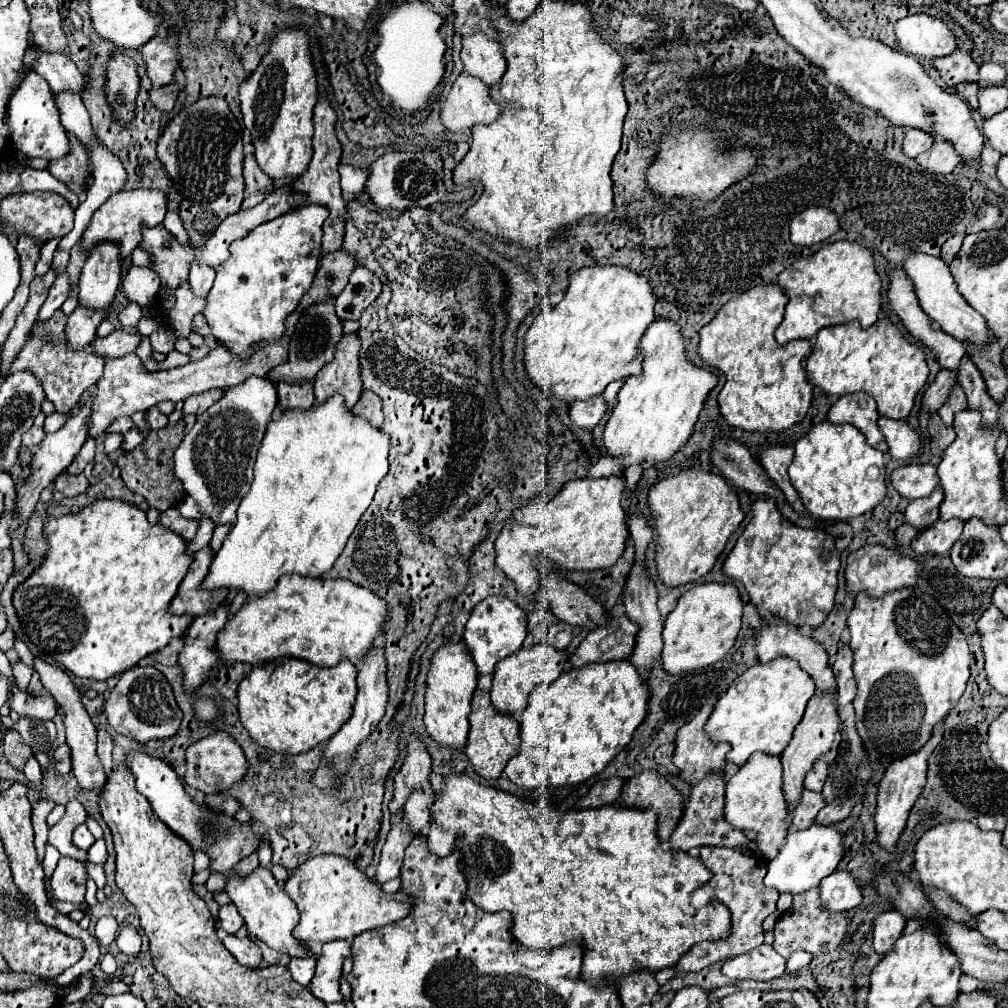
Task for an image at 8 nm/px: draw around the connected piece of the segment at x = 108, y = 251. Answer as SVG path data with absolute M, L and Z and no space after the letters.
M114 243L98 245L90 251L78 281L78 301L88 309L112 305L120 285L120 257Z

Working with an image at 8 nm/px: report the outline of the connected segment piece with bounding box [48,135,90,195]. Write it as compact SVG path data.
M70 135L70 155L58 161L50 161L48 171L56 179L60 179L72 193L84 195L90 179L90 161L84 145L74 135Z

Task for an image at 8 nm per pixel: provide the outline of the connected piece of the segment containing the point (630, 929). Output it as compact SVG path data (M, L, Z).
M448 775L444 779L444 789L442 795L436 797L436 803L432 805L432 829L430 829L430 851L444 857L452 847L454 847L454 839L458 833L462 833L464 843L462 843L462 863L464 863L464 871L466 877L470 881L470 897L472 901L482 907L484 911L510 911L512 913L512 925L510 925L510 933L514 937L514 941L518 941L520 945L524 945L526 949L532 951L548 951L548 949L556 949L558 945L570 943L570 941L578 941L582 943L584 949L584 967L582 967L582 979L588 985L596 985L596 987L604 987L610 983L616 983L622 977L628 977L636 971L650 971L650 973L658 973L662 969L668 967L676 967L676 963L680 961L680 957L684 957L696 943L700 941L714 941L714 939L726 939L730 935L730 911L722 905L722 903L710 903L708 909L692 909L690 905L690 893L694 889L698 889L700 885L704 885L712 873L702 865L700 859L690 857L684 851L664 851L660 847L660 841L656 837L656 813L652 811L638 811L638 809L624 809L624 807L600 807L596 809L575 810L570 808L568 811L563 808L557 808L548 802L545 798L541 798L539 802L534 801L533 804L520 801L510 793L504 793L500 789L488 787L488 785L480 785L474 779L466 777L466 775Z

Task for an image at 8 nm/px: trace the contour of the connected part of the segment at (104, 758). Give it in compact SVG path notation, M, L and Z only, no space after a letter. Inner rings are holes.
M98 729L98 757L100 757L102 765L104 765L106 775L110 775L112 769L114 769L114 763L112 763L112 747L114 747L114 743L112 743L112 737L108 735L108 731Z

